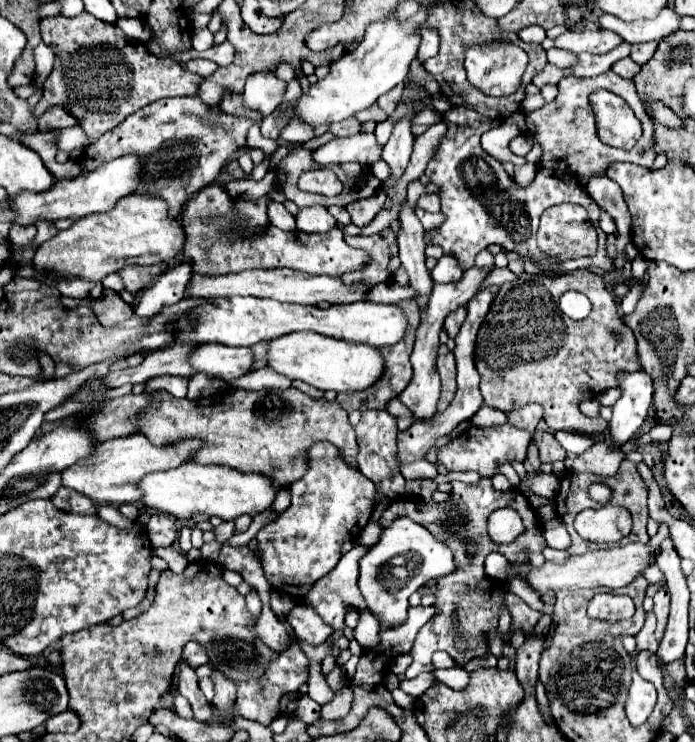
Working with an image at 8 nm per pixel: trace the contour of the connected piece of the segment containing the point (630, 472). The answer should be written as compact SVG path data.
M622 460L618 472L610 478L602 478L602 482L606 482L608 486L612 486L614 490L614 498L610 500L610 504L618 504L624 506L634 520L632 526L632 534L628 534L624 540L620 540L620 546L632 544L632 542L642 542L648 544L648 532L646 532L646 522L648 522L648 508L646 508L646 486L640 480L640 474L634 466L634 462L630 460Z

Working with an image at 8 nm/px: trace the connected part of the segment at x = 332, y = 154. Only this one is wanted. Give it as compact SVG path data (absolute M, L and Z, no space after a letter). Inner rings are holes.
M354 134L348 138L334 138L332 142L320 146L314 152L314 162L326 164L374 164L382 158L382 146L376 142L374 134Z

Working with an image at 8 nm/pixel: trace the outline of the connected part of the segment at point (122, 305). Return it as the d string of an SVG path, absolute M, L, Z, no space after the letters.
M104 290L104 298L90 302L96 316L100 316L102 324L116 324L132 316L132 306L126 304L116 292Z

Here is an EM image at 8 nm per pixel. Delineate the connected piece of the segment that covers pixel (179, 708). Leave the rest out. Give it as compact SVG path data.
M176 694L176 698L174 698L174 710L176 710L180 716L184 716L184 718L192 718L192 708L190 708L190 704L186 702L186 698L180 696L180 694Z

